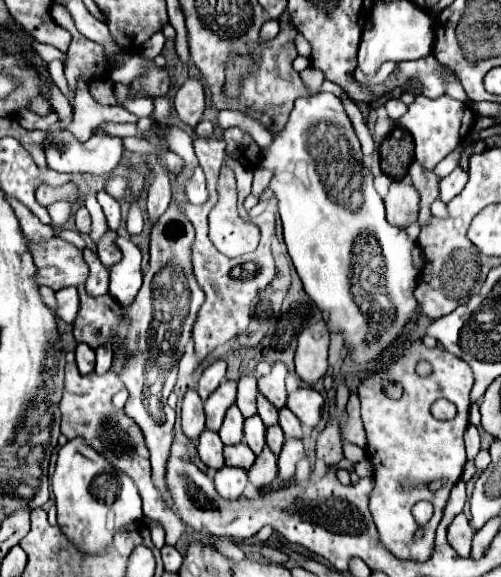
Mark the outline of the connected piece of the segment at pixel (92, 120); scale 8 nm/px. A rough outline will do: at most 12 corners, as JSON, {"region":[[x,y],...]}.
{"region":[[79,83],[73,123],[67,127],[87,141],[105,121],[137,123],[119,105],[97,103],[87,85]]}

